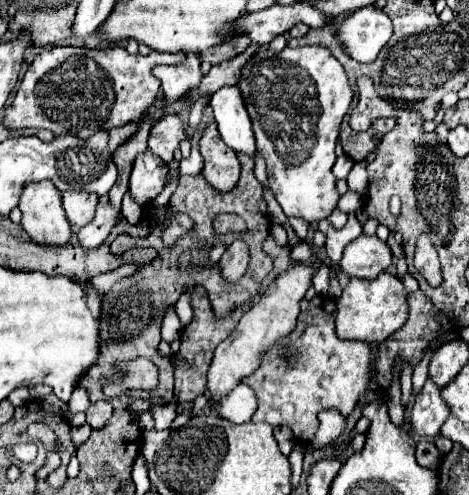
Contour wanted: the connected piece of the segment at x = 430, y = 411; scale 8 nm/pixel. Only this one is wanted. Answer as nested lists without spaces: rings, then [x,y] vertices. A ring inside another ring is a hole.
[[[432,378],[426,380],[424,388],[416,396],[416,404],[412,410],[412,430],[416,434],[436,436],[448,418],[448,406],[440,396],[440,388],[432,384]]]

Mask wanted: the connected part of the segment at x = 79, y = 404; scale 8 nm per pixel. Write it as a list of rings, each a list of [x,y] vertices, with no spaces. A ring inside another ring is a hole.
[[[78,386],[74,392],[72,392],[70,402],[68,402],[70,410],[72,412],[86,412],[90,408],[90,398],[88,398],[88,390]]]

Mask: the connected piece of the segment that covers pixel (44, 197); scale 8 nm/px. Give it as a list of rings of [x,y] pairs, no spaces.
[[[44,180],[28,184],[20,196],[22,228],[44,246],[64,246],[72,238],[72,228],[62,208],[60,190]]]

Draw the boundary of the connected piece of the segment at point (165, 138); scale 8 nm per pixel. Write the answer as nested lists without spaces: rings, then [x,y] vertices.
[[[164,116],[156,128],[152,128],[148,138],[148,148],[158,154],[164,162],[174,160],[174,152],[178,150],[180,142],[186,140],[186,132],[182,130],[182,120],[178,116]]]

